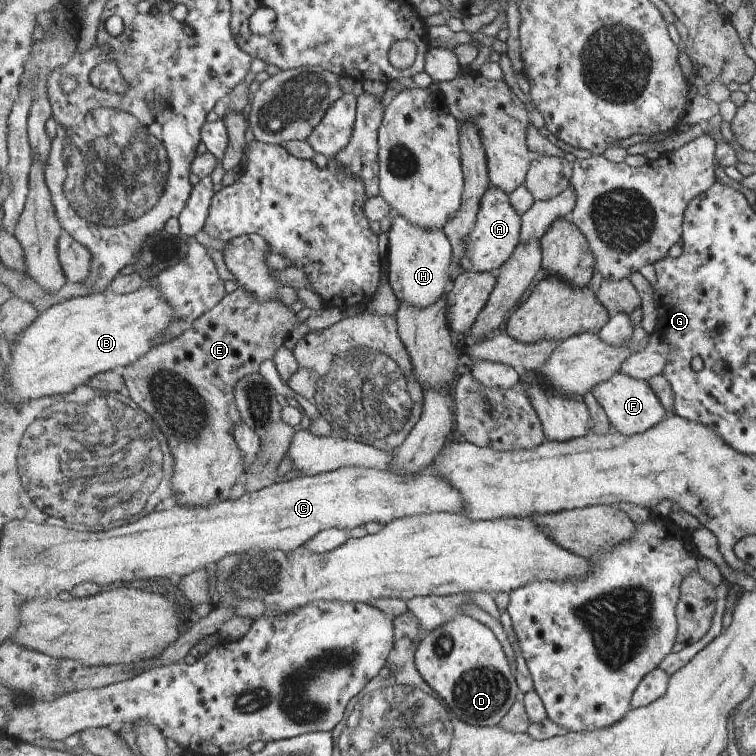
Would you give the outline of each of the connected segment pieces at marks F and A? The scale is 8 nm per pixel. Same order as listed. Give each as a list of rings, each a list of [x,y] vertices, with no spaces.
[[[619,371],[609,380],[596,384],[592,393],[605,409],[614,430],[625,436],[647,432],[667,417],[666,408],[648,381],[629,376],[623,371]]]
[[[491,185],[482,198],[482,207],[478,214],[478,223],[470,238],[467,239],[467,252],[462,266],[465,271],[497,272],[514,254],[520,244],[522,216],[514,207],[510,194],[502,188]]]

